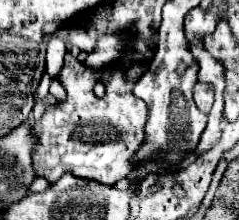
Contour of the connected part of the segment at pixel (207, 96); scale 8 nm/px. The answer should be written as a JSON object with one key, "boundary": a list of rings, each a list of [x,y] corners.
{"boundary":[[[196,81],[192,93],[194,93],[194,103],[196,103],[196,107],[198,107],[202,113],[208,113],[210,107],[212,107],[212,103],[214,103],[214,87],[212,87],[210,83],[200,83],[200,81]]]}

